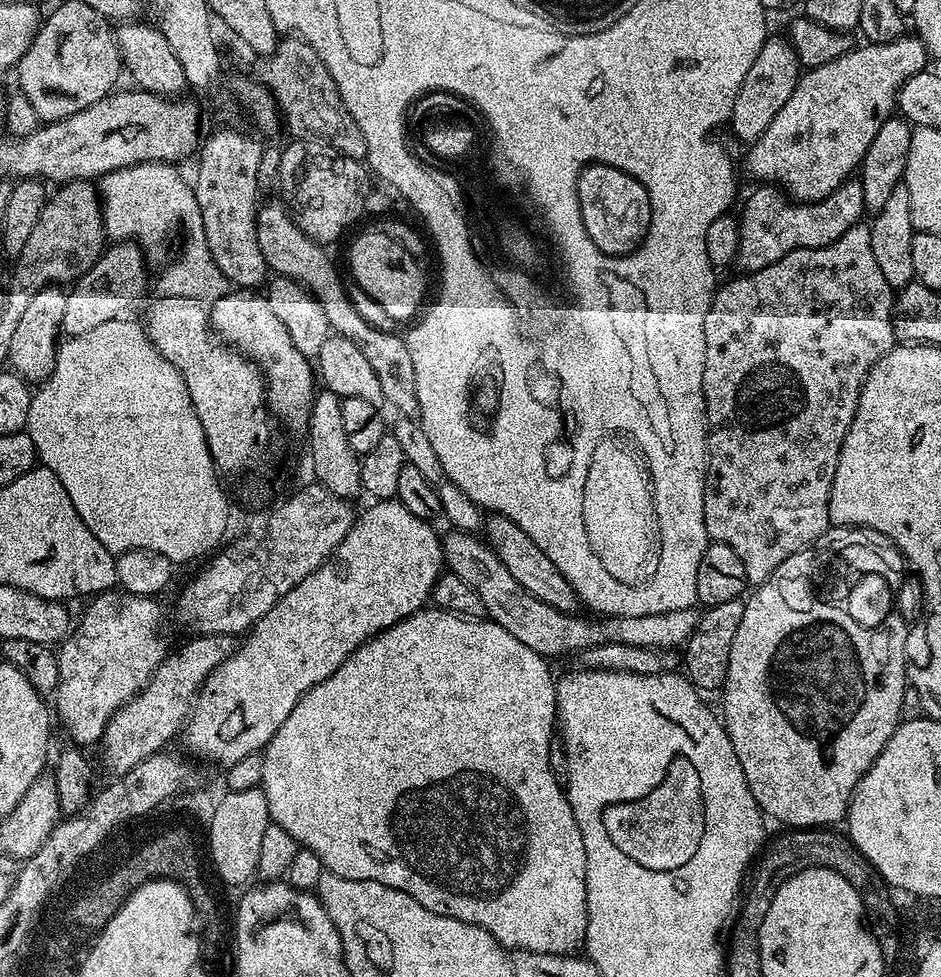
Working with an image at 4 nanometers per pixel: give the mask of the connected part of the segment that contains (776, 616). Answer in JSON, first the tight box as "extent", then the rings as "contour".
{"extent":[722,552,910,829],"contour":[[[799,552],[790,558],[786,558],[786,562],[782,562],[782,566],[778,566],[778,570],[774,570],[774,574],[770,574],[770,578],[765,584],[759,585],[755,589],[756,592],[752,597],[749,595],[744,600],[744,613],[742,614],[742,623],[738,626],[738,634],[734,634],[734,646],[730,646],[730,666],[726,670],[726,682],[722,689],[724,695],[724,712],[722,711],[722,723],[724,729],[728,731],[730,742],[734,746],[734,754],[738,754],[738,762],[742,762],[742,774],[746,774],[746,782],[750,786],[750,794],[754,794],[754,802],[758,802],[761,812],[765,817],[777,820],[780,824],[788,824],[789,829],[793,828],[823,828],[825,826],[836,826],[836,824],[845,819],[848,814],[848,804],[852,801],[854,790],[858,786],[858,782],[866,774],[866,770],[870,770],[870,766],[878,758],[878,754],[882,754],[882,750],[886,746],[886,742],[890,742],[890,734],[894,734],[894,730],[902,723],[900,719],[900,711],[902,710],[902,694],[906,685],[910,680],[910,668],[904,665],[904,643],[909,639],[910,632],[884,632],[884,636],[880,636],[880,632],[864,632],[864,628],[856,628],[856,624],[852,624],[852,620],[848,620],[848,616],[840,616],[840,612],[832,612],[832,608],[828,608],[828,604],[816,604],[816,600],[812,600],[812,592],[808,592],[808,576],[812,576],[812,568],[816,568],[816,564],[820,564],[820,560],[824,560],[824,552],[820,552],[820,556],[804,556]]]}

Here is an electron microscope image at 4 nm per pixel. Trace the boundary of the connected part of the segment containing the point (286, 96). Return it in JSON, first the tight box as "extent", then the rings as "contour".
{"extent":[259,38,366,161],"contour":[[[284,38],[276,49],[263,57],[259,83],[263,84],[276,100],[277,109],[288,128],[297,137],[312,137],[327,142],[345,156],[363,161],[366,157],[366,138],[358,130],[358,122],[346,110],[342,94],[330,74],[328,67],[314,54],[314,50],[299,38]]]}

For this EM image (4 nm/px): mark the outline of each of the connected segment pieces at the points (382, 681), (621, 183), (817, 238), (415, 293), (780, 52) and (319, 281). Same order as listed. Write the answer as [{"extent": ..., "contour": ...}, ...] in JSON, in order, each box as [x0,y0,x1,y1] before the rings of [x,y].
[{"extent":[262,606,588,956],"contour":[[[425,606],[419,612],[410,614],[402,622],[385,628],[383,632],[379,632],[377,636],[372,636],[365,644],[358,646],[358,650],[354,650],[354,654],[350,654],[350,658],[346,658],[346,662],[342,662],[342,666],[338,666],[338,670],[334,670],[334,674],[330,678],[326,678],[326,682],[318,682],[318,686],[314,686],[306,694],[302,694],[302,698],[294,706],[294,710],[290,710],[286,722],[282,722],[282,726],[278,726],[278,734],[274,734],[274,738],[270,738],[268,745],[262,749],[264,758],[262,787],[268,799],[268,815],[271,823],[282,826],[286,830],[286,834],[290,834],[296,839],[299,847],[314,850],[314,854],[318,854],[318,858],[322,858],[327,871],[338,874],[342,878],[382,882],[382,886],[402,890],[406,894],[410,894],[410,898],[414,898],[414,902],[422,902],[422,906],[426,906],[426,910],[434,910],[434,914],[442,914],[450,918],[458,918],[467,924],[482,926],[482,930],[489,932],[506,950],[521,948],[522,950],[538,950],[538,954],[558,954],[559,956],[575,953],[579,949],[576,947],[579,944],[581,947],[585,943],[584,935],[588,925],[586,846],[582,843],[582,830],[578,830],[578,822],[574,818],[574,810],[570,806],[565,789],[562,787],[561,781],[559,784],[555,774],[552,773],[555,771],[550,762],[550,750],[554,746],[552,732],[554,736],[556,680],[554,675],[552,676],[551,670],[548,669],[548,664],[549,661],[545,657],[530,650],[530,646],[525,646],[523,642],[518,642],[518,638],[514,638],[514,634],[510,634],[510,630],[502,630],[502,626],[498,626],[493,620],[487,618],[469,620],[467,616],[459,616],[435,606]]]},{"extent":[576,164,650,256],"contour":[[[587,164],[576,180],[583,226],[596,246],[608,256],[623,256],[639,247],[650,220],[649,195],[632,175],[609,164]]]},{"extent":[734,178,866,274],"contour":[[[849,178],[842,186],[838,186],[838,190],[834,190],[826,198],[811,202],[797,202],[776,186],[756,186],[756,189],[744,200],[744,216],[739,217],[740,237],[734,261],[735,267],[740,267],[739,271],[744,274],[757,272],[778,262],[778,258],[786,258],[786,254],[794,250],[830,246],[835,240],[842,238],[846,230],[861,223],[865,219],[864,216],[866,216],[866,209],[862,198],[862,186],[856,178]]]},{"extent":[348,230,424,322],"contour":[[[379,230],[362,233],[348,252],[348,264],[352,267],[351,279],[398,322],[408,319],[411,321],[421,311],[420,303],[424,300],[424,272],[416,265],[416,259],[397,240]]]},{"extent":[730,34,802,142],"contour":[[[776,34],[769,35],[765,40],[762,50],[758,50],[758,58],[754,58],[742,86],[738,90],[738,98],[734,98],[732,115],[730,117],[730,129],[743,142],[756,140],[770,126],[774,114],[786,106],[786,98],[794,94],[794,86],[802,75],[802,69],[796,52],[792,49],[787,39],[776,37]]]},{"extent":[256,203,420,418],"contour":[[[283,203],[268,204],[259,209],[256,214],[256,229],[258,230],[258,244],[262,246],[262,254],[266,258],[269,269],[277,276],[290,276],[300,281],[313,296],[319,300],[322,310],[326,310],[326,318],[330,322],[333,333],[337,336],[350,338],[366,354],[370,361],[370,366],[374,369],[374,374],[378,374],[378,382],[382,382],[385,397],[390,398],[390,404],[400,411],[405,417],[412,418],[420,411],[418,406],[418,394],[414,386],[414,362],[410,359],[407,339],[403,335],[398,336],[395,331],[375,329],[370,323],[363,320],[361,314],[355,309],[350,298],[345,292],[345,285],[336,273],[336,268],[332,265],[332,260],[327,256],[325,249],[293,222],[291,215]]]}]

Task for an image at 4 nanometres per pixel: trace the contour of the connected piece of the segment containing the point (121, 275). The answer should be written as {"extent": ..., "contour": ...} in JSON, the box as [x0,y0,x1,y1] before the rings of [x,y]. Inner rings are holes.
{"extent":[63,242,150,337],"contour":[[[116,242],[105,247],[94,266],[90,266],[90,270],[86,270],[86,274],[67,289],[63,335],[70,337],[86,334],[94,330],[94,326],[102,326],[102,322],[121,319],[127,313],[124,311],[150,288],[150,276],[148,280],[144,259],[145,253],[135,242]]]}

